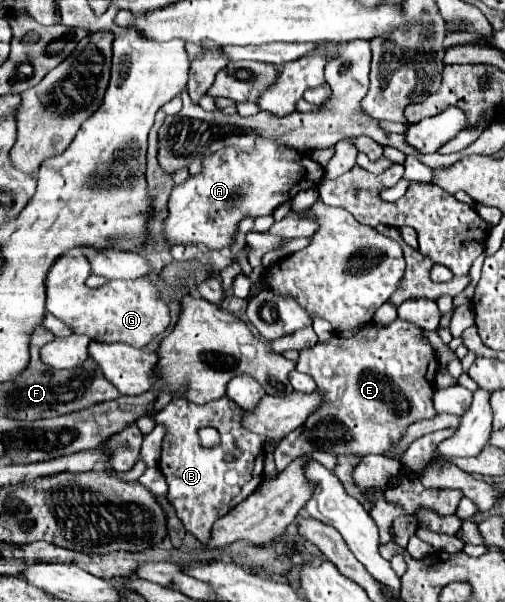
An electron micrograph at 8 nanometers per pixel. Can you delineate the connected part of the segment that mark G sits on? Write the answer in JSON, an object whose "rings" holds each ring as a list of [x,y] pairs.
{"rings":[[[74,248],[56,260],[56,264],[50,268],[48,278],[46,278],[46,310],[50,314],[54,314],[56,318],[60,318],[62,322],[70,324],[74,328],[74,334],[86,334],[92,340],[106,342],[106,344],[124,342],[124,344],[130,344],[134,348],[144,348],[146,344],[150,344],[158,334],[162,334],[168,328],[168,324],[170,324],[168,302],[160,296],[158,288],[150,280],[146,280],[146,278],[140,278],[140,280],[108,280],[100,288],[88,288],[84,284],[84,280],[88,276],[90,276],[90,262],[80,248]]]}

